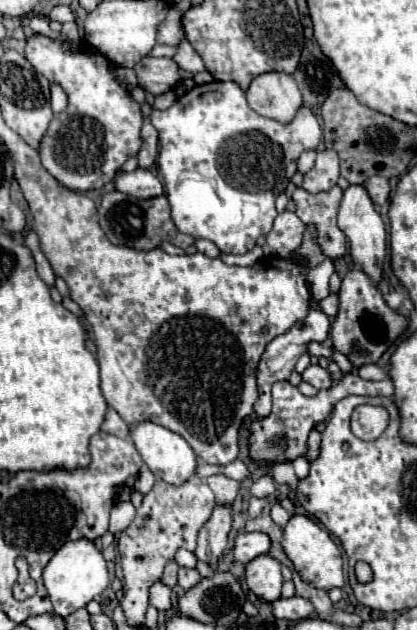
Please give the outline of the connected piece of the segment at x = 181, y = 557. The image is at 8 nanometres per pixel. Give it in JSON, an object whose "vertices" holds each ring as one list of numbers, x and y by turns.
{"vertices":[[178,550,174,560,178,562,178,566,184,566,184,568,196,568,196,562,198,562,196,556,192,552,188,552,188,550]]}

